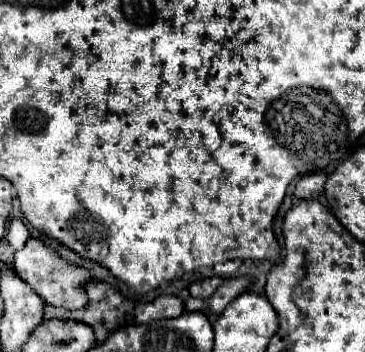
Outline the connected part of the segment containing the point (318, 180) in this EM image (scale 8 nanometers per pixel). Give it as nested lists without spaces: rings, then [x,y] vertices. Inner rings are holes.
[[[323,174],[303,176],[297,182],[297,186],[295,186],[295,196],[297,198],[317,198],[317,200],[323,200],[325,198],[325,180],[327,180],[327,176],[323,176]]]

